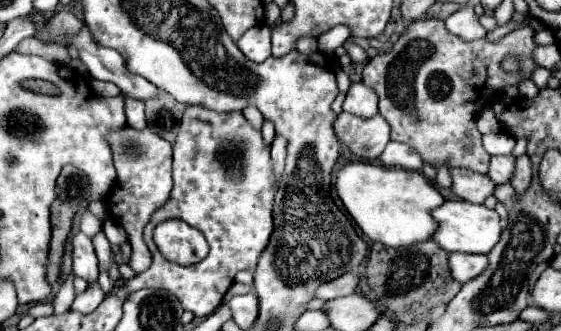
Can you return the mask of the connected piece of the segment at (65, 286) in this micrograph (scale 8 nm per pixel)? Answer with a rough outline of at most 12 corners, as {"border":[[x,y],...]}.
{"border":[[74,273],[62,281],[52,305],[54,315],[70,309],[76,291]]}

